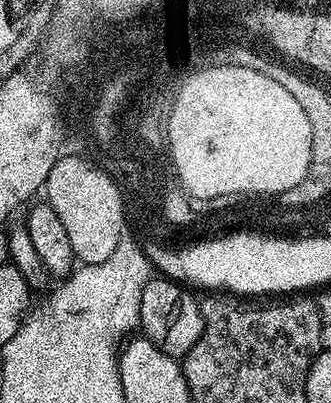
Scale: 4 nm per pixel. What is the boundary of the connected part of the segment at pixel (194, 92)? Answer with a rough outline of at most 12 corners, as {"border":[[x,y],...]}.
{"border":[[213,64],[168,124],[193,199],[279,196],[313,164],[282,84]]}

